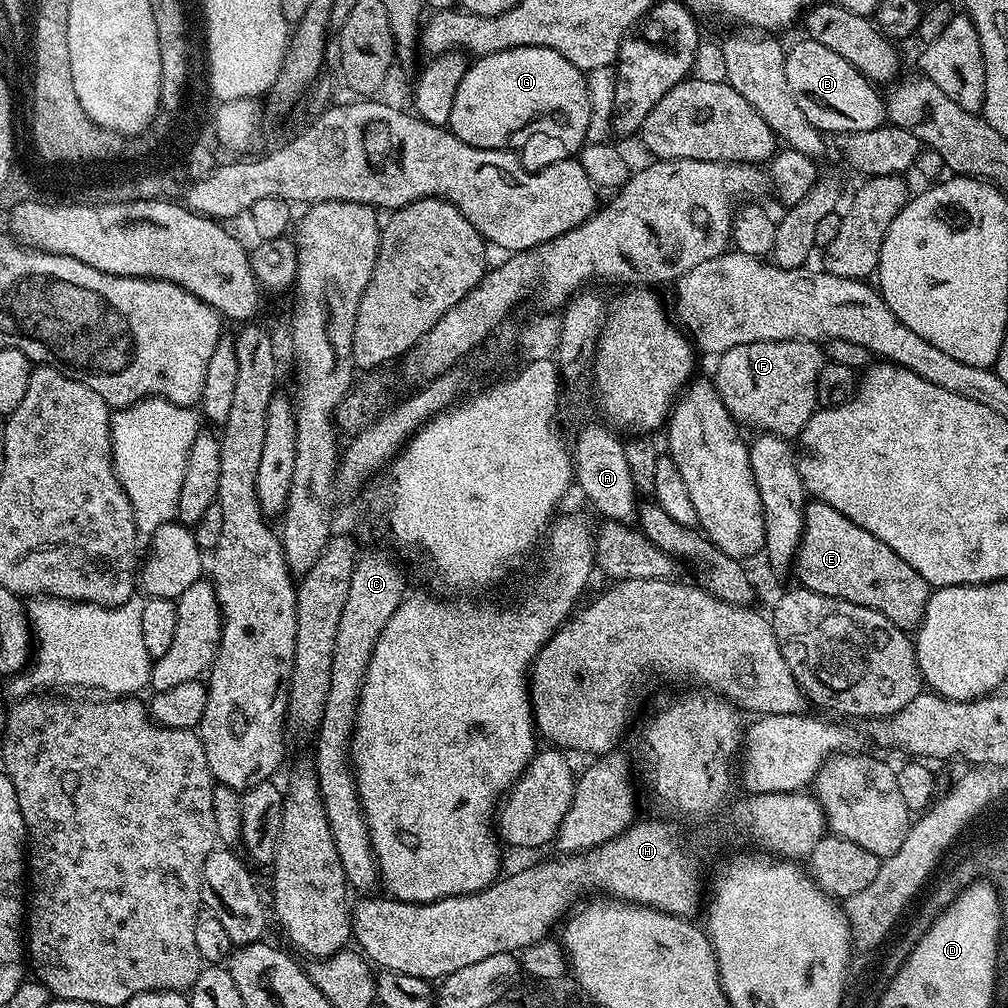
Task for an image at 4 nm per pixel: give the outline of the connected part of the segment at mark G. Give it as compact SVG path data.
M526 46L495 52L469 63L462 82L458 82L447 127L475 148L520 150L535 136L583 145L584 124L592 124L587 75L554 50Z

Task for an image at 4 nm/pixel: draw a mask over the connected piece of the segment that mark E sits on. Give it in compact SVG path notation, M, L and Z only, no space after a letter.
M817 499L804 505L804 533L796 552L795 572L800 579L797 581L812 592L878 610L894 626L905 630L919 628L928 605L930 585L910 562L902 562L870 530L862 530L850 518L838 514L834 506L826 506L826 502Z

